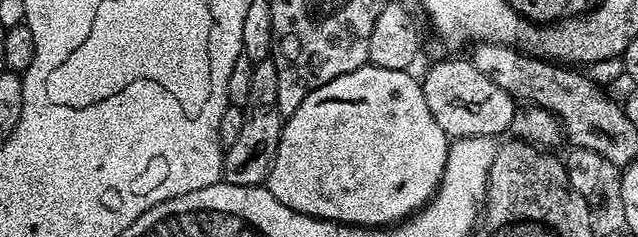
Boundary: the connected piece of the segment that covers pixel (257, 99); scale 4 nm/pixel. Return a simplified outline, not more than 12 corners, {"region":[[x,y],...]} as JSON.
{"region":[[272,59],[253,65],[243,131],[224,149],[221,175],[264,185],[283,117]]}

